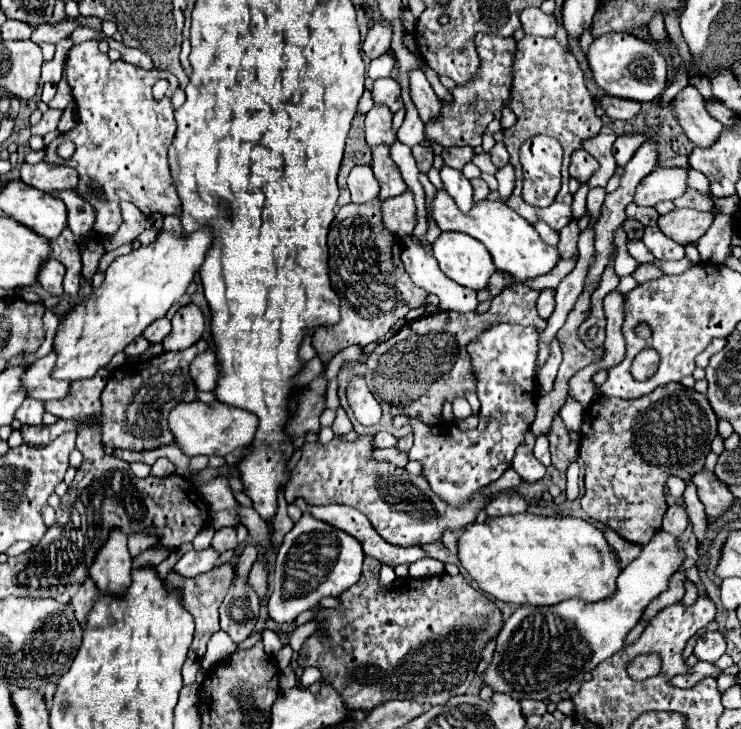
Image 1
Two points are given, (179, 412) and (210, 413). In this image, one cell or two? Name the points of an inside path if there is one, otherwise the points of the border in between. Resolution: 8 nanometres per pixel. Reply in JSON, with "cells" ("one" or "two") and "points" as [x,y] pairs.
{"cells":"one","points":[[195,417]]}

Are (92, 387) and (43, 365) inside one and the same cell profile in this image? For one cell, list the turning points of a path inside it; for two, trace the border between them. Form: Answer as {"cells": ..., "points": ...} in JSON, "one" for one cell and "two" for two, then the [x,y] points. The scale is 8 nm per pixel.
{"cells":"two","points":[[44,403],[48,401],[62,400],[63,398],[66,398],[69,395],[71,383]]}

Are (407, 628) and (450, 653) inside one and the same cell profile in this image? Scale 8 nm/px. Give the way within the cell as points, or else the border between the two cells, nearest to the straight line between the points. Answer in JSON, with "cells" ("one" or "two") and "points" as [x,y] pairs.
{"cells":"one","points":[[431,636]]}

